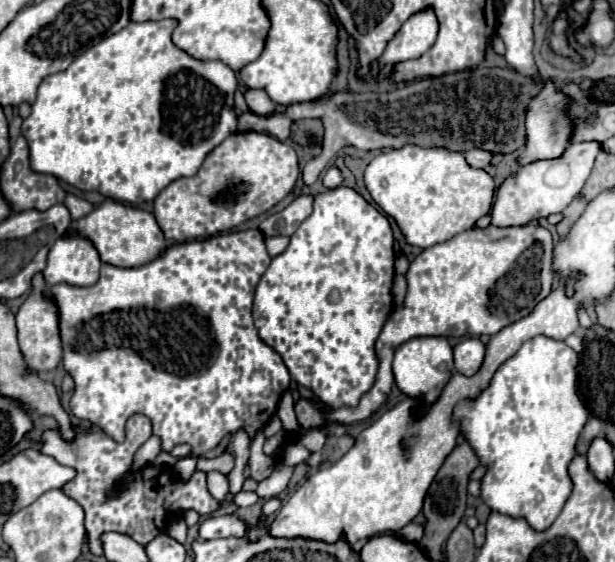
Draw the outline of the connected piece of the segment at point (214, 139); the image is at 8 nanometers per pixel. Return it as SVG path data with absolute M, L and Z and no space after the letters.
M175 19L129 23L119 33L109 35L109 37L101 39L99 43L95 43L91 49L87 49L83 55L79 55L65 71L47 75L41 81L31 115L23 121L23 127L21 127L21 133L29 143L29 159L31 159L33 171L55 175L55 177L63 179L65 183L79 187L83 191L99 191L105 197L125 201L125 203L137 203L137 205L145 203L145 201L153 201L171 181L197 173L197 167L201 167L201 159L205 159L205 155L209 155L209 151L213 151L213 147L217 147L223 139L227 139L229 135L233 135L237 131L237 115L235 115L235 103L233 103L233 95L237 89L237 77L221 61L199 61L199 59L189 57L185 51L173 47L171 33L175 27L177 27Z

